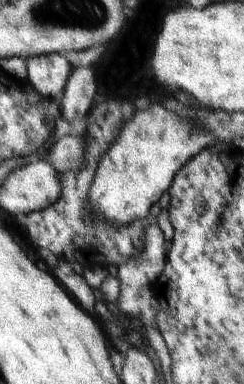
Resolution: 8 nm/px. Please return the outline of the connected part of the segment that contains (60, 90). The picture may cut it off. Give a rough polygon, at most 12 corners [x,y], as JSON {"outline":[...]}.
{"outline":[[57,53],[24,58],[27,81],[58,103],[72,68]]}

